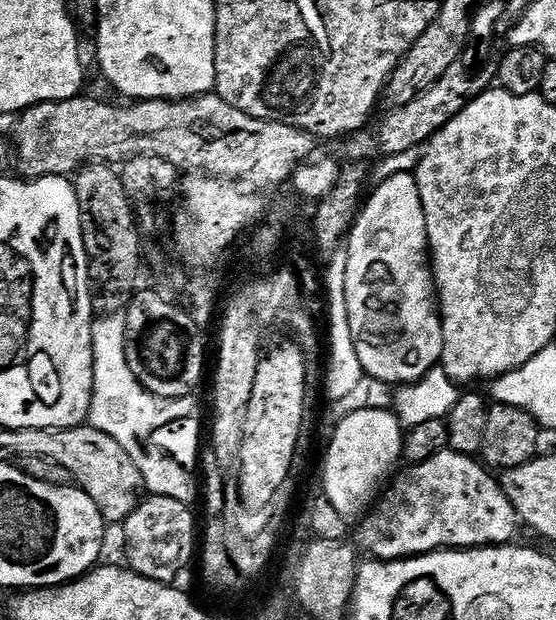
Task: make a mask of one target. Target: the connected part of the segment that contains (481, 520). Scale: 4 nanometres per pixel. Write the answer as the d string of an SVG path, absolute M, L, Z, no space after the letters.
M446 451L426 461L410 464L408 468L406 473L398 472L392 478L393 486L391 481L356 526L356 544L362 554L369 553L365 555L378 561L404 561L407 557L420 557L438 551L508 545L516 538L513 536L517 533L519 518L515 507L502 491L500 480L480 460Z

